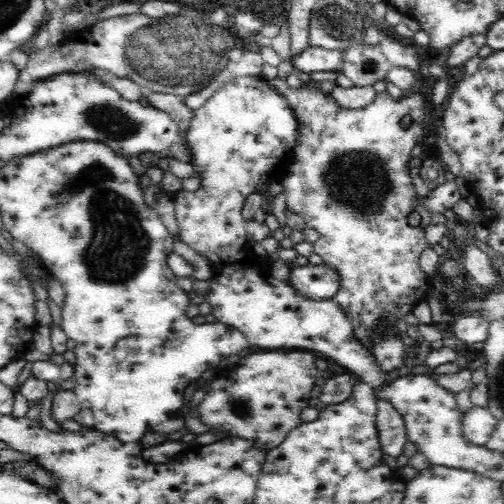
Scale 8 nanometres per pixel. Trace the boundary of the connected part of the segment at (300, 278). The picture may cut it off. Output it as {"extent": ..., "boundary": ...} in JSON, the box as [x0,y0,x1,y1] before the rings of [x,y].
{"extent":[291,266,341,300],"boundary":[[[298,266],[291,270],[292,285],[297,293],[311,300],[330,300],[339,292],[341,280],[335,268],[320,266]]]}

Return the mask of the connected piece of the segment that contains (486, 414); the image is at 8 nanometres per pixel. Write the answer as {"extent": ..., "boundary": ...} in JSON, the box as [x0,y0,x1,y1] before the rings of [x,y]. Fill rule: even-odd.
{"extent":[460,406,497,446],"boundary":[[[476,406],[467,415],[461,414],[460,422],[464,438],[476,446],[484,446],[497,426],[490,410]]]}

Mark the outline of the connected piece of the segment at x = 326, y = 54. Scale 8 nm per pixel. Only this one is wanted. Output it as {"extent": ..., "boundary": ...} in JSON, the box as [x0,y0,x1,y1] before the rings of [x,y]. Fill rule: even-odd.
{"extent":[291,45,342,75],"boundary":[[[306,45],[297,55],[291,58],[291,64],[294,70],[301,75],[310,75],[312,72],[322,72],[322,70],[340,72],[341,54],[342,51],[340,50],[326,50]]]}

